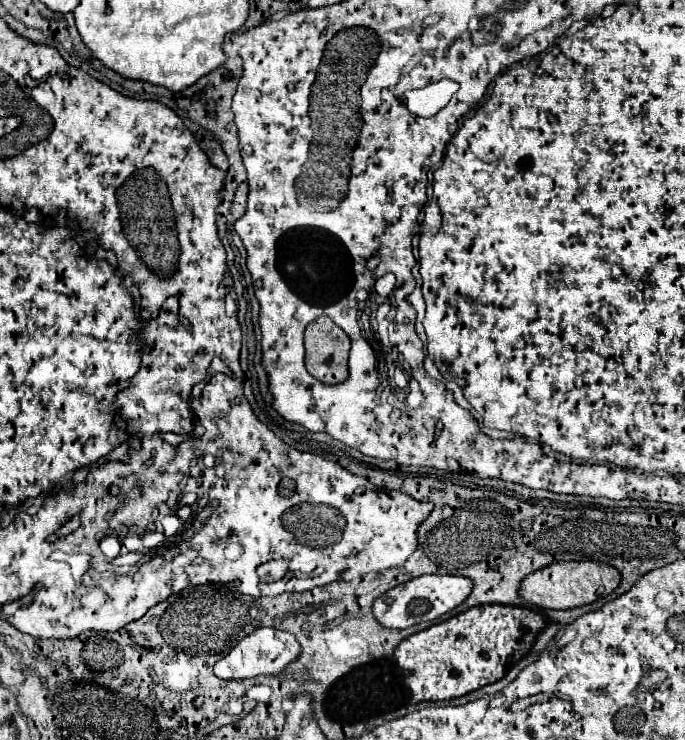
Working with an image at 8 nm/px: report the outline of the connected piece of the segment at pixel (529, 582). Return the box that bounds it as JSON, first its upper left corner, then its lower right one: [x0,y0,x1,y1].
[519,562,619,610]

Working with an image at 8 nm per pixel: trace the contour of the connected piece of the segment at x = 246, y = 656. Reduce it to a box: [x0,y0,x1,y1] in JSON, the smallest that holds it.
[215,628,301,680]

